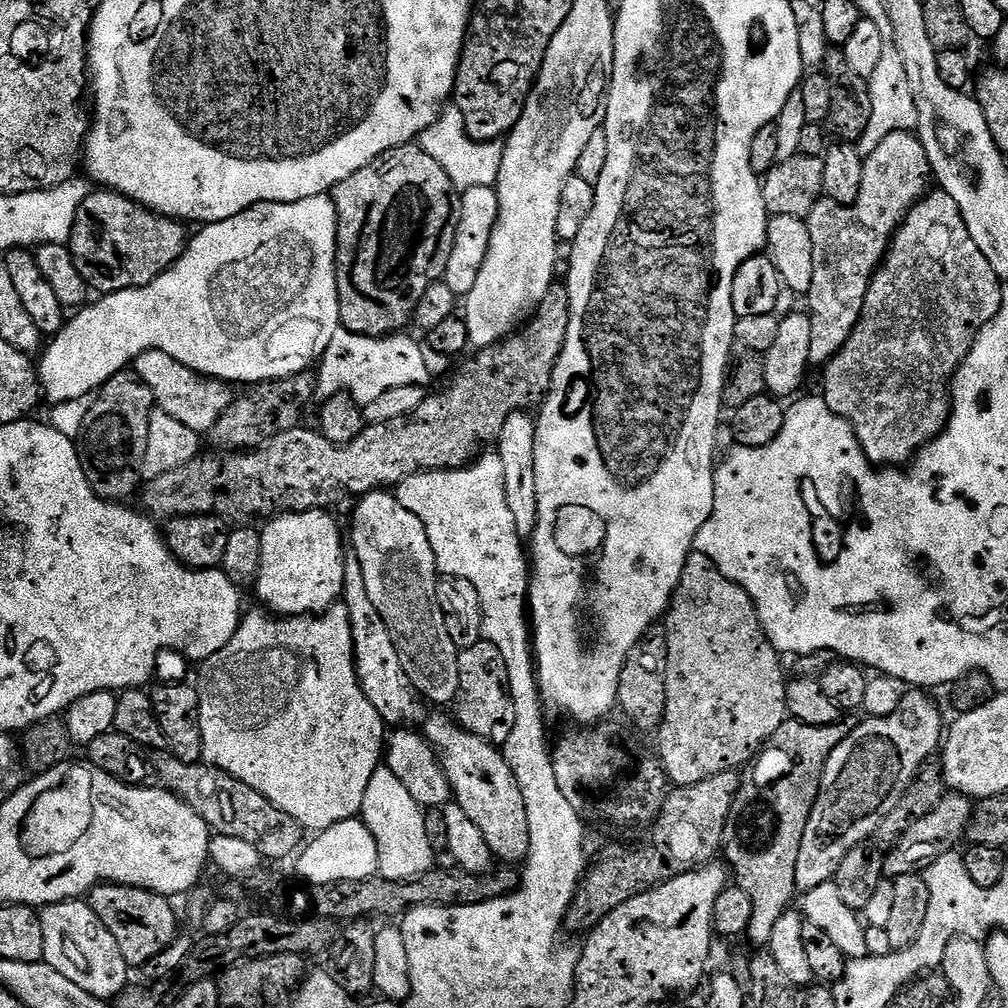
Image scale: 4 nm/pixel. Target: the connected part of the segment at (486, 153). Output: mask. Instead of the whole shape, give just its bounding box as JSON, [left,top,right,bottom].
[418,106,505,193]

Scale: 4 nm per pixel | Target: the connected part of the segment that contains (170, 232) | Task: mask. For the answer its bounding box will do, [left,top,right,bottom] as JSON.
[68,190,190,294]

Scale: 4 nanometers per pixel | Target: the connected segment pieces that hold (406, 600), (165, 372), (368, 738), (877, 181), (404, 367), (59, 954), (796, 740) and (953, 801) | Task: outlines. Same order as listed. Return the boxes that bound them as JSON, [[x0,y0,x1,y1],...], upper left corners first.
[[350,490,461,705],[134,350,234,434],[199,602,386,834],[806,132,932,366],[315,327,426,407],[39,899,130,1002],[722,718,856,946],[884,790,974,877]]

